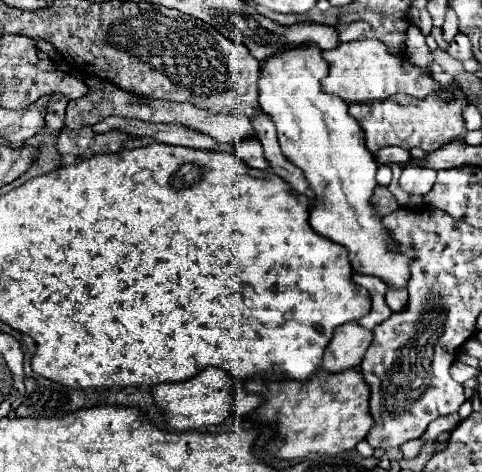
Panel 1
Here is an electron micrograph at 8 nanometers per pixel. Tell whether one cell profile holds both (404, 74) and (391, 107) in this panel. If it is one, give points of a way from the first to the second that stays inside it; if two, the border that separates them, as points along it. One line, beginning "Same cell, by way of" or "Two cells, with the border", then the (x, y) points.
Two cells, with the border (349, 105), (386, 100), (386, 98), (399, 93), (404, 93), (417, 99), (424, 99), (430, 94), (437, 94), (445, 101), (453, 101)

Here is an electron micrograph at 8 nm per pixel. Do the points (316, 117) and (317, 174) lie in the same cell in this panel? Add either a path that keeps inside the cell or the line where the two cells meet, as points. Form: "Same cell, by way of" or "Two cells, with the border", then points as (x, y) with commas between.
Same cell, by way of (322, 146)

